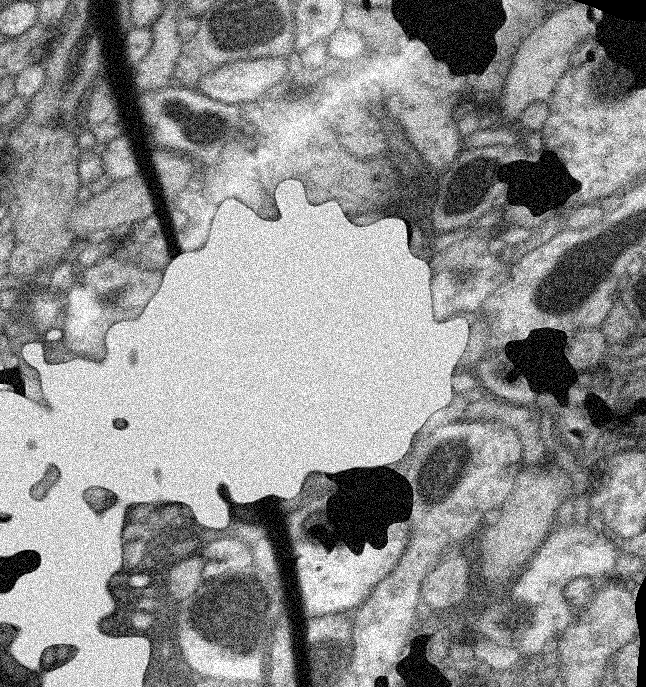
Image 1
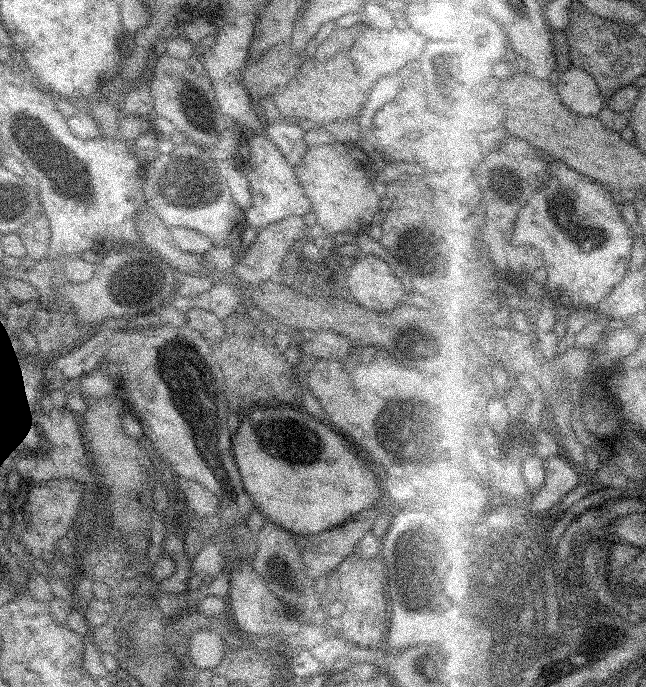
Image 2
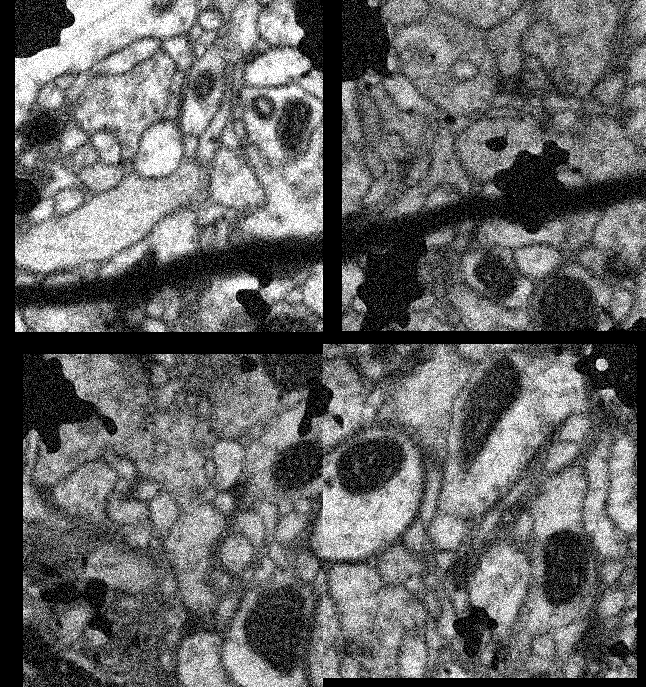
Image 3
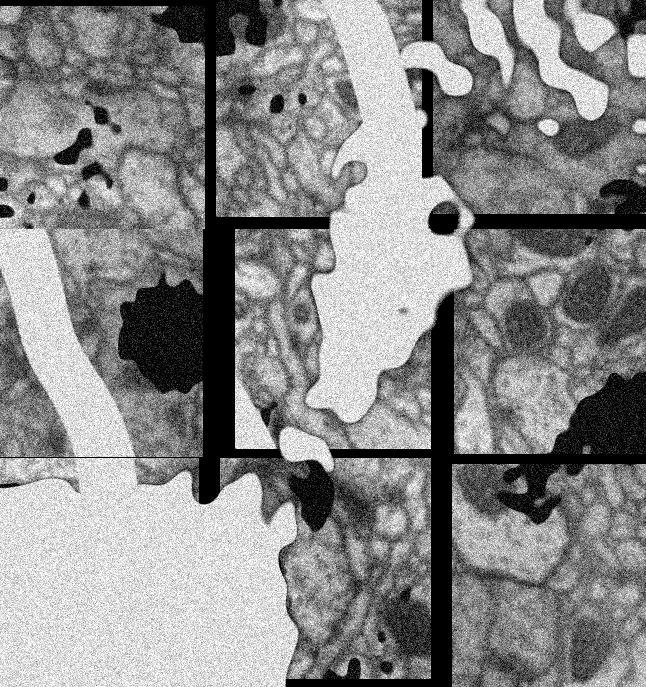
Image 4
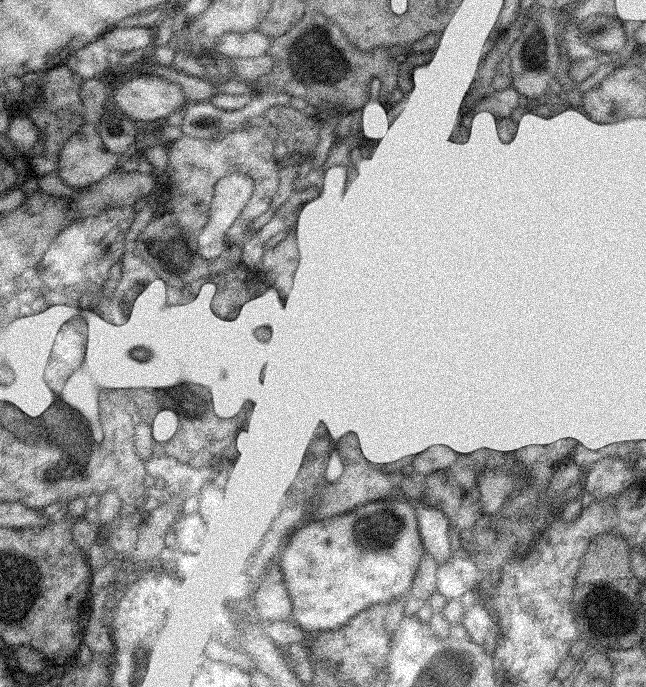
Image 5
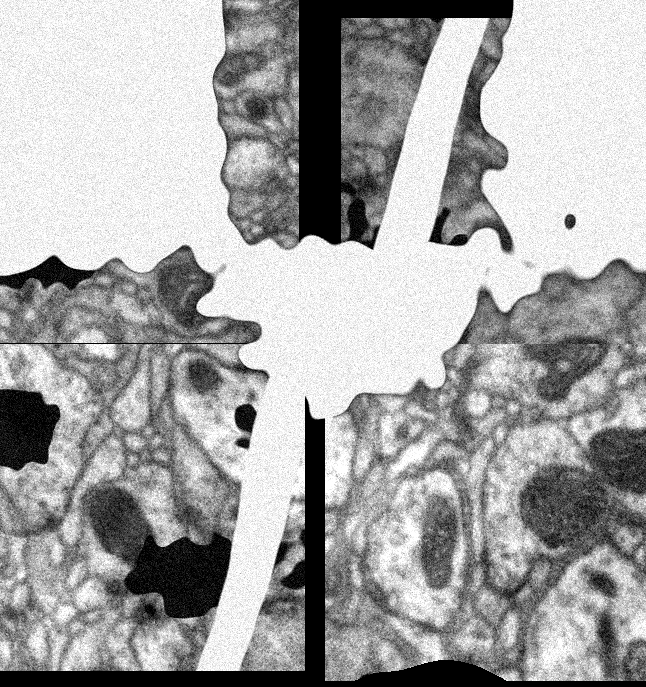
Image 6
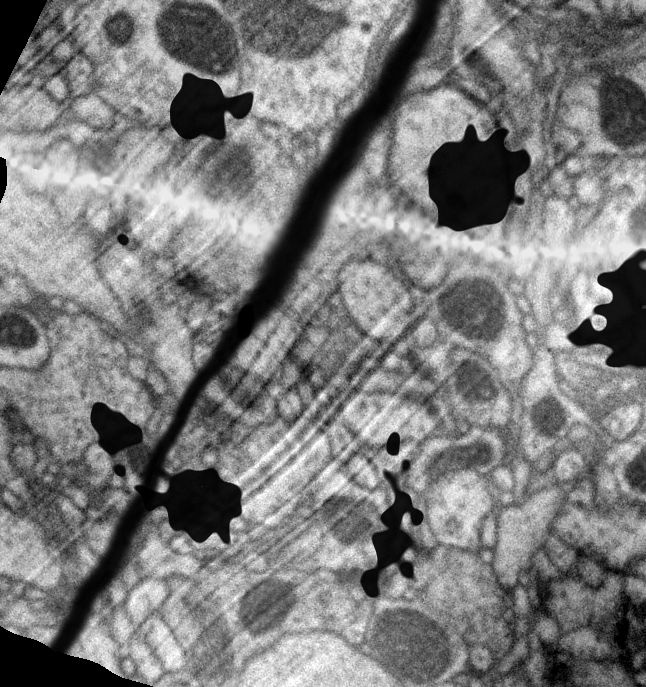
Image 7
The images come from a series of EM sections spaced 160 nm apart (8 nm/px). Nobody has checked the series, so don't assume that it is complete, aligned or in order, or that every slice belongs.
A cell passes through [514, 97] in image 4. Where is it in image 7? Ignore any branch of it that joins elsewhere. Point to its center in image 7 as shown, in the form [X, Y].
[376, 302]

